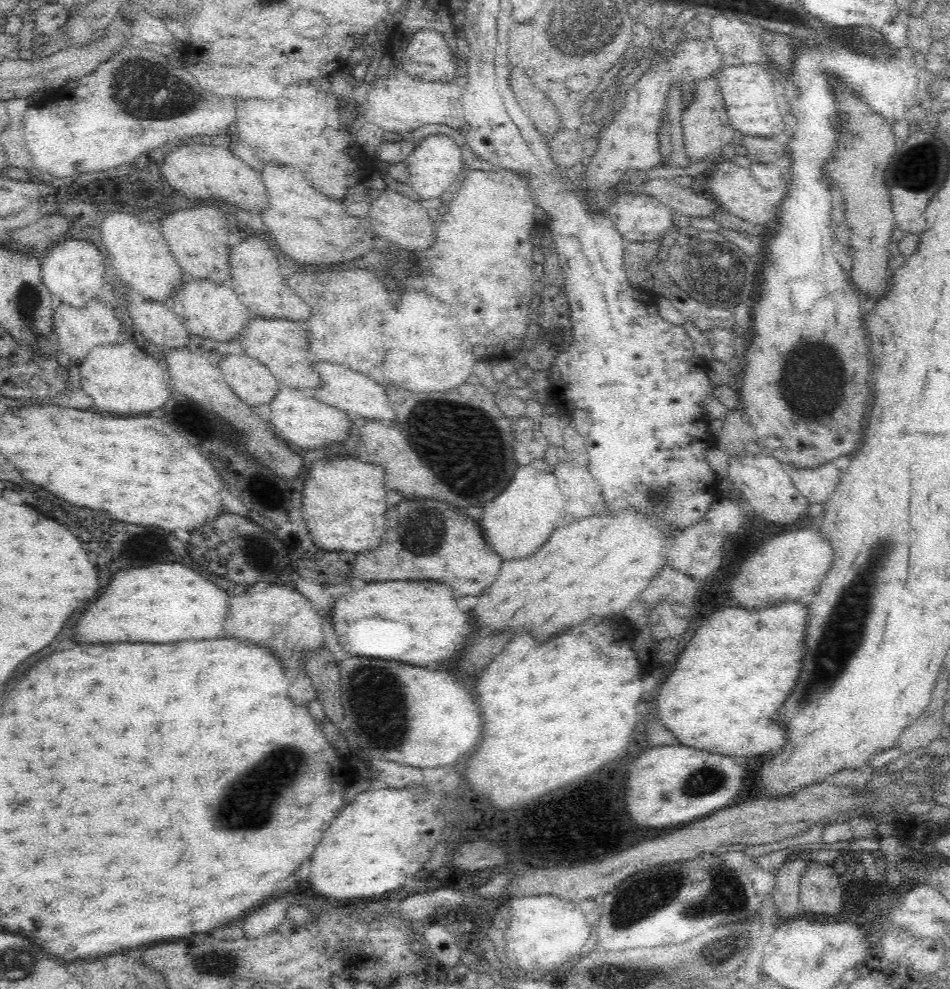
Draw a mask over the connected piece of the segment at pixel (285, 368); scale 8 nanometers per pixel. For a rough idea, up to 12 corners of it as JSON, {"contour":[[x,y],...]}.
{"contour":[[252,318],[244,354],[290,384],[318,384],[298,322]]}

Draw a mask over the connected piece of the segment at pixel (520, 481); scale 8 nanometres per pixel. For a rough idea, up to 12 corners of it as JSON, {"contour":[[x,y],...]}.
{"contour":[[526,466],[478,520],[504,560],[532,556],[562,508],[556,478]]}

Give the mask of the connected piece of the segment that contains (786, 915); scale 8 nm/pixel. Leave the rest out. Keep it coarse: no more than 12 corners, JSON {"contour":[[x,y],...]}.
{"contour":[[793,852],[775,871],[771,892],[780,921],[801,911],[799,884],[811,863]]}

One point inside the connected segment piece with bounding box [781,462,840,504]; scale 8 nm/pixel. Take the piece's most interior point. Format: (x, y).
(816, 484)

